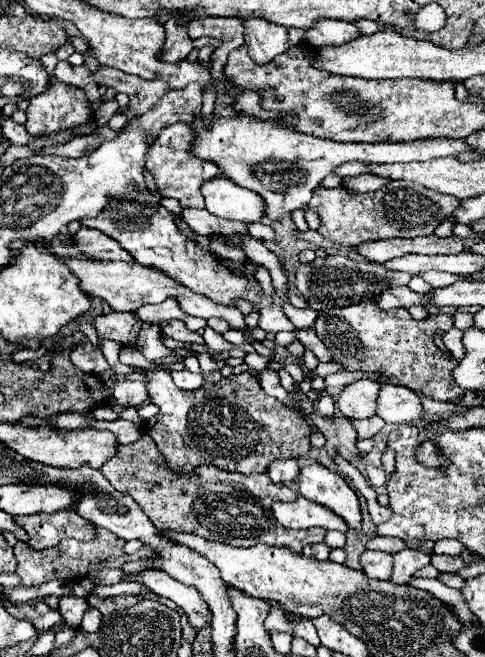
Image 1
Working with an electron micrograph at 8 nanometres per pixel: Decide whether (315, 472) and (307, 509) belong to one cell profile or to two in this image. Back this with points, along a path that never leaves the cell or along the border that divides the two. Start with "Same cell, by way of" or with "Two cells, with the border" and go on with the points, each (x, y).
Two cells, with the border (297, 494), (322, 504), (322, 507), (335, 512), (340, 519), (344, 520), (344, 523), (348, 524), (350, 529)

